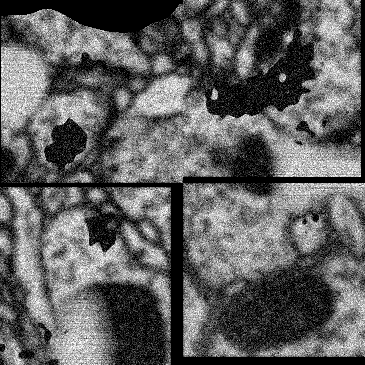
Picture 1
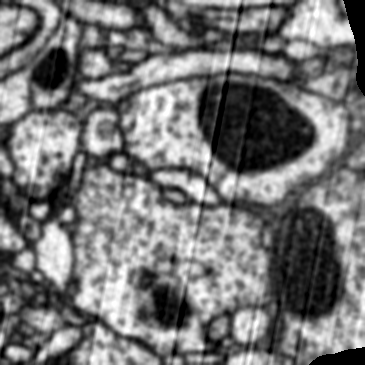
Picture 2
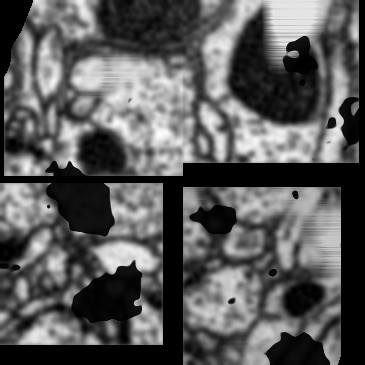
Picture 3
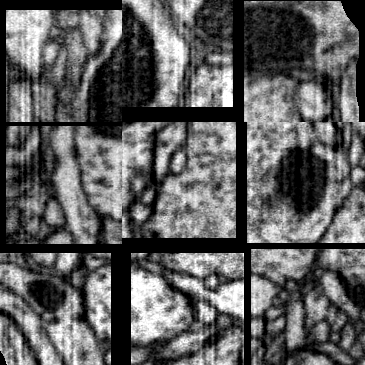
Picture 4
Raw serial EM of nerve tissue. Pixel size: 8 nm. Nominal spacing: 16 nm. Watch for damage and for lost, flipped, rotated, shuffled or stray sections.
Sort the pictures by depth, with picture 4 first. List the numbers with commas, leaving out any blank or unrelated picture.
4, 1, 3, 2

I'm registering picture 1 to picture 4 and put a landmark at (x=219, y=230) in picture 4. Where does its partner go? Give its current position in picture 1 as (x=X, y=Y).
(x=175, y=151)

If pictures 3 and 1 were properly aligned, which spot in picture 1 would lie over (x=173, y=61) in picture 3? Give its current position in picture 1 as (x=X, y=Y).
(x=239, y=284)

